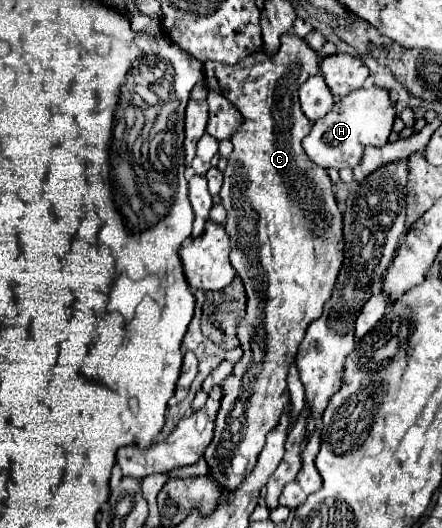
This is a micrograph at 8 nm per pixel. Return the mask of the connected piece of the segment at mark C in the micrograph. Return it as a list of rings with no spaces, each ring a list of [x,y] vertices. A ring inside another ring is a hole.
[[[283,33],[281,35],[281,45],[279,49],[273,53],[273,55],[267,55],[263,49],[257,49],[255,53],[251,53],[251,57],[245,57],[243,61],[235,63],[235,65],[223,65],[223,63],[215,63],[213,65],[213,71],[215,71],[215,79],[217,79],[217,89],[235,105],[235,109],[241,113],[243,121],[237,128],[235,134],[231,137],[231,143],[233,143],[233,153],[229,155],[227,159],[227,167],[223,171],[223,187],[221,187],[221,203],[223,207],[227,209],[227,221],[225,221],[225,231],[229,235],[229,241],[231,241],[231,265],[237,273],[237,277],[243,281],[243,287],[245,287],[245,295],[247,295],[247,315],[245,319],[239,323],[237,327],[237,339],[241,343],[241,349],[243,349],[243,357],[235,363],[231,375],[221,383],[223,385],[223,399],[221,399],[221,409],[219,409],[219,415],[217,415],[217,425],[215,425],[215,437],[213,441],[209,443],[209,447],[205,449],[205,459],[209,463],[209,469],[211,469],[211,475],[215,477],[215,481],[223,487],[223,491],[233,491],[243,479],[245,475],[255,467],[257,463],[257,457],[259,457],[259,451],[263,449],[265,445],[265,437],[267,433],[279,423],[279,417],[289,401],[289,389],[287,389],[287,371],[289,371],[289,365],[295,361],[295,355],[297,355],[297,347],[299,343],[303,341],[305,337],[305,331],[307,331],[307,325],[319,317],[319,313],[323,311],[323,303],[327,301],[327,297],[331,297],[331,289],[335,285],[335,277],[339,275],[339,269],[341,269],[341,263],[343,263],[343,215],[335,203],[335,195],[333,195],[333,183],[329,181],[329,175],[323,167],[315,165],[313,161],[309,161],[309,157],[303,153],[303,147],[301,147],[301,139],[309,133],[311,129],[311,123],[307,121],[307,117],[303,117],[303,111],[299,109],[299,97],[297,97],[297,89],[313,75],[319,75],[319,55],[307,45],[305,39],[297,37],[295,33]]]

